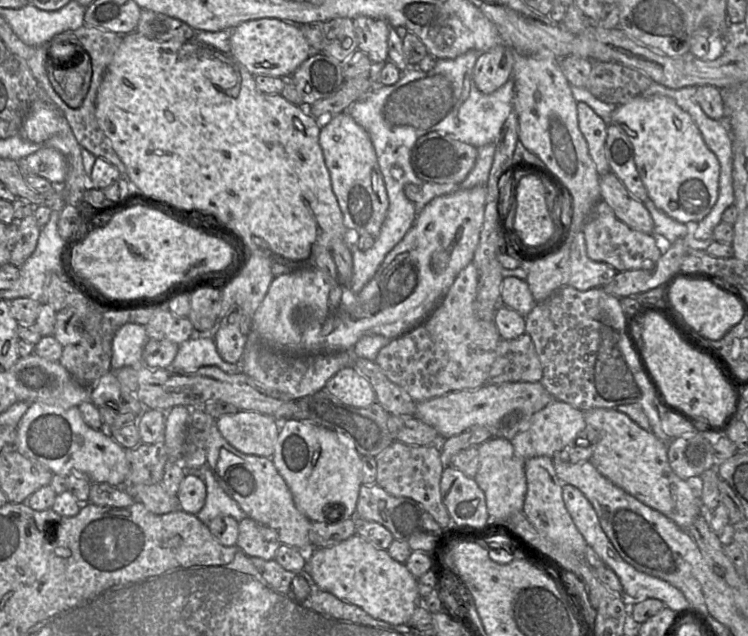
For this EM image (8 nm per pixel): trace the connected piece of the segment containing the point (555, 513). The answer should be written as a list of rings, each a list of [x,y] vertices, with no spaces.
[[[538,456],[527,459],[524,462],[524,470],[527,481],[527,492],[523,513],[537,531],[551,542],[567,551],[572,551],[583,556],[587,544],[564,504],[562,495],[564,483],[560,481],[556,474],[553,458]]]

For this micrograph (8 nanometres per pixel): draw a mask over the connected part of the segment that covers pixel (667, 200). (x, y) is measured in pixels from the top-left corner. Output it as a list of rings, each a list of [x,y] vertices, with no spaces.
[[[638,95],[625,104],[617,105],[611,114],[611,124],[620,127],[633,146],[634,161],[648,198],[671,218],[686,225],[701,221],[718,197],[720,166],[717,157],[705,144],[691,116],[667,96]]]

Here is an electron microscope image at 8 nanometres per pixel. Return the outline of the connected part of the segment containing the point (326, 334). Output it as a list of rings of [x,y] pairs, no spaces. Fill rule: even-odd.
[[[478,185],[470,189],[460,189],[454,193],[439,196],[431,200],[423,210],[419,212],[412,228],[405,237],[386,255],[374,277],[358,293],[353,292],[349,287],[340,283],[338,279],[333,279],[316,267],[293,270],[292,272],[274,277],[261,305],[252,317],[252,331],[256,332],[270,349],[288,356],[304,356],[352,350],[360,338],[368,334],[381,335],[389,339],[395,339],[405,334],[424,322],[433,313],[447,294],[457,275],[473,261],[483,226],[486,197],[487,186]]]

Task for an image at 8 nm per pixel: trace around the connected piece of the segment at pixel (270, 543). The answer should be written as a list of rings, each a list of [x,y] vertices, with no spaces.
[[[249,517],[238,525],[237,546],[249,557],[273,560],[281,546],[275,530]]]

